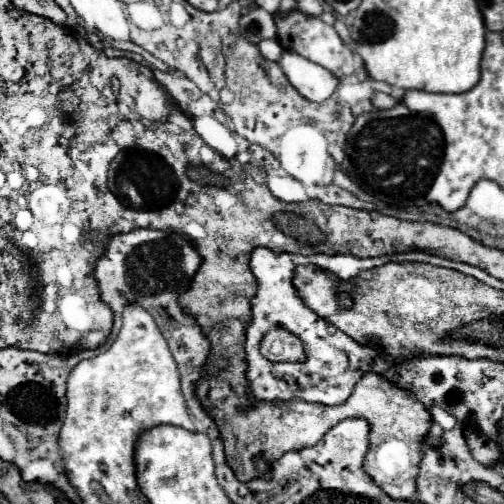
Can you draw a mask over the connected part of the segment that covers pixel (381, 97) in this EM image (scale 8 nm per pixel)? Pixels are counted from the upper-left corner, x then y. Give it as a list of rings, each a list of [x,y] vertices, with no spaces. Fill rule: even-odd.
[[[375,93],[375,99],[373,99],[373,105],[377,109],[393,109],[399,103],[401,103],[401,99],[391,97],[391,95],[385,95],[385,93]]]

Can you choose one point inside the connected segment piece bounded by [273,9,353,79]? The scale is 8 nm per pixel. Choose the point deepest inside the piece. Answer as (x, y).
(308, 36)

